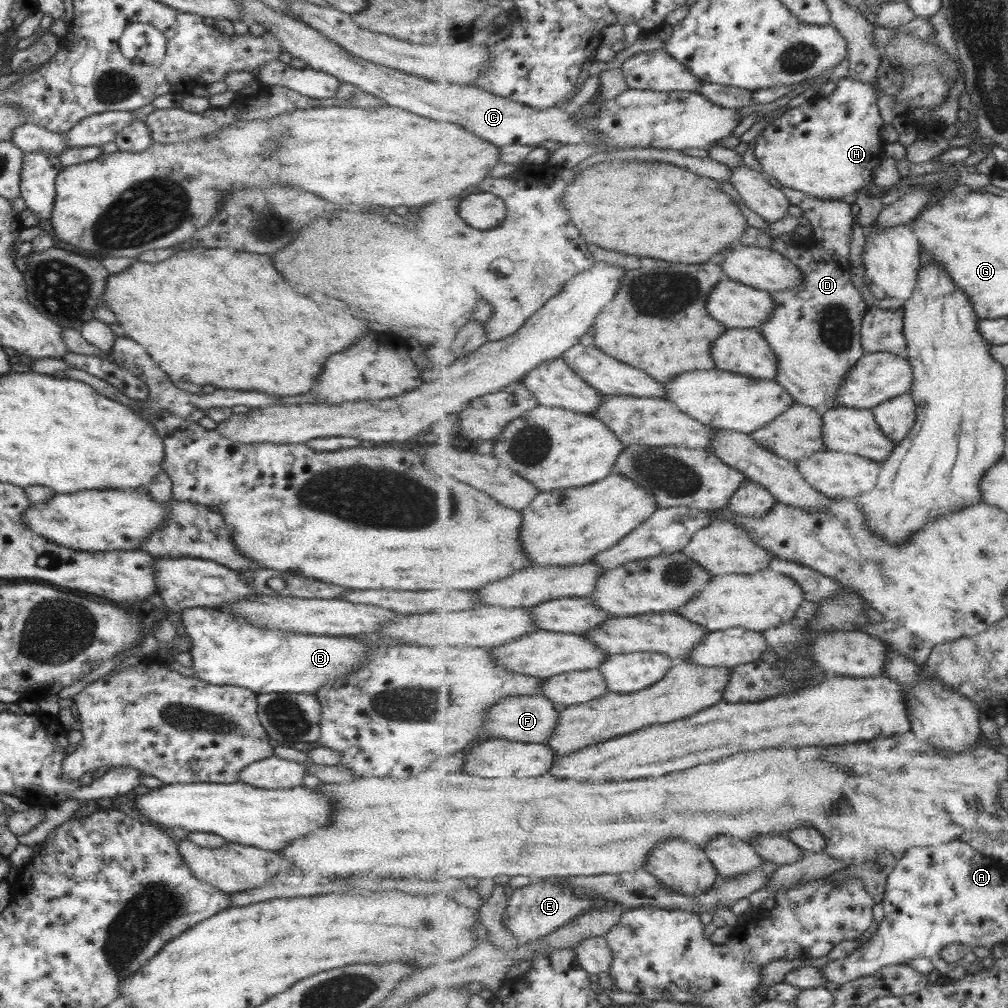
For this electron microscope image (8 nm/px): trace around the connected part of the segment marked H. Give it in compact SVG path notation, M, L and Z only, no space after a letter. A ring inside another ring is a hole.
M850 77L840 79L828 97L817 94L798 107L786 110L774 119L757 137L754 155L766 175L775 178L782 186L794 188L822 199L848 199L862 188L872 184L873 171L887 158L887 144L881 138L883 118L877 106L880 93L873 83L860 82Z

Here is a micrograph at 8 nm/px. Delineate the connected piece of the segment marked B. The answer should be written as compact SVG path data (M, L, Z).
M184 608L181 624L190 639L192 676L215 686L237 686L258 694L315 694L322 684L351 672L371 647L343 636L269 631L215 608Z

